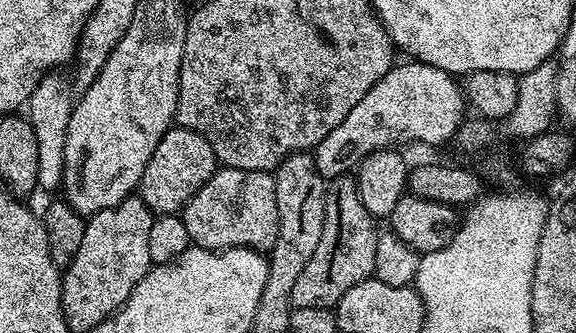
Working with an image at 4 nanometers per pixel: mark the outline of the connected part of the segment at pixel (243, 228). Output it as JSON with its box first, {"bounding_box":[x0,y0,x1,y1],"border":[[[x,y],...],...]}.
{"bounding_box":[182,166,279,253],"border":[[[221,166],[190,197],[182,218],[189,240],[207,251],[228,251],[231,247],[248,247],[251,251],[268,253],[275,245],[279,231],[278,202],[275,178],[267,171],[247,171]]]}

